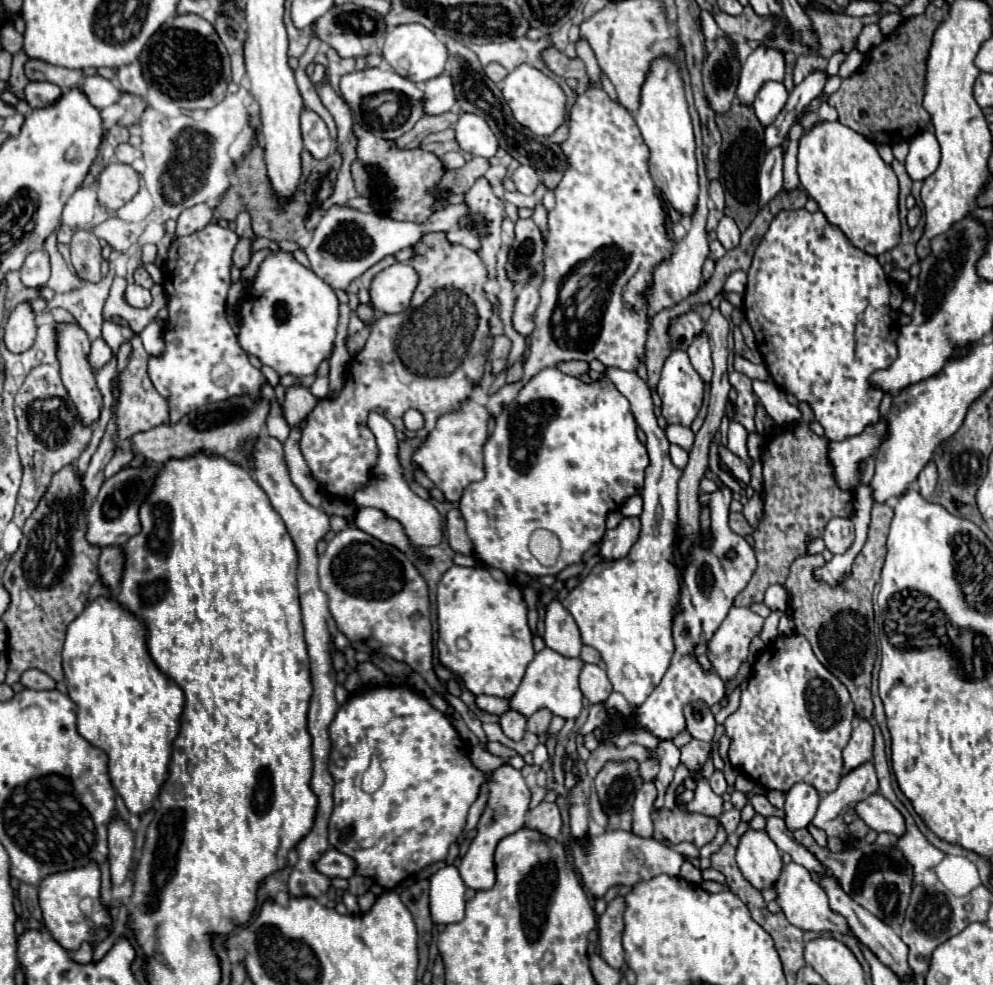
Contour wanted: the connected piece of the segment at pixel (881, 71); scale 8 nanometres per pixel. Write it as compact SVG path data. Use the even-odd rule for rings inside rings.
M934 5L922 15L900 23L880 45L864 55L862 65L842 81L840 89L828 97L828 103L838 109L838 121L876 145L892 145L910 141L930 123L922 107L926 57L932 43L932 33L940 23L940 11Z

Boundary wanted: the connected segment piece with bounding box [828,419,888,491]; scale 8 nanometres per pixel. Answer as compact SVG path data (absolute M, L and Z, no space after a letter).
M880 419L878 423L868 425L860 435L848 437L840 443L828 443L828 459L834 465L834 479L836 485L840 485L840 489L854 491L862 485L860 463L866 457L874 455L874 451L886 437L886 429L886 419Z

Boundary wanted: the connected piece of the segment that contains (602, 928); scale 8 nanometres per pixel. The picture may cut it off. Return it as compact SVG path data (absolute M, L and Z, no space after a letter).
M616 897L608 903L606 911L598 917L598 931L600 931L600 955L602 959L620 969L624 965L624 949L622 949L622 931L624 931L624 897Z

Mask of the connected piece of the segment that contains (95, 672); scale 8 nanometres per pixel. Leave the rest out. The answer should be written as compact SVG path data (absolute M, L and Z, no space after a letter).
M96 597L68 625L64 647L64 677L68 695L76 703L78 733L108 755L114 789L134 815L152 807L160 785L168 777L172 741L178 735L184 691L164 675L146 647L144 623L118 601Z

